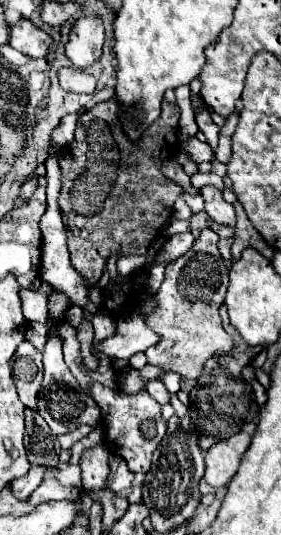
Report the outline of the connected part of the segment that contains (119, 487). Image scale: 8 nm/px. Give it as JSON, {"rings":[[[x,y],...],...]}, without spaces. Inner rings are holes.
{"rings":[[[118,454],[110,456],[110,478],[108,478],[108,486],[114,492],[126,492],[134,482],[134,474],[128,470],[126,460],[122,460]]]}

